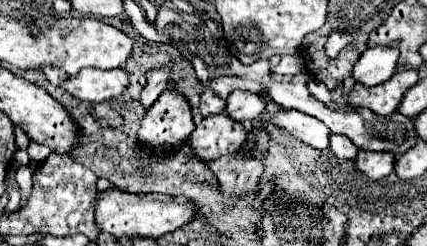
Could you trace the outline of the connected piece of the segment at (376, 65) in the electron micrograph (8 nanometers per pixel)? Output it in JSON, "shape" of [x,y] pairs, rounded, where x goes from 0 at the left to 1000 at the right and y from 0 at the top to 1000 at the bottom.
{"shape":[[[862,195],[829,260],[824,309],[852,350],[885,350],[927,285],[937,203],[932,195]]]}

